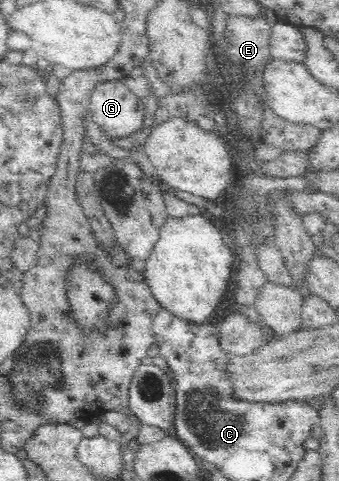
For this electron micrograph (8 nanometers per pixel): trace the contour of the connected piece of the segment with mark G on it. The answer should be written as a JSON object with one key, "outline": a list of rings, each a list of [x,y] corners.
{"outline":[[[121,79],[101,83],[89,96],[90,123],[111,138],[133,135],[145,123],[146,106]]]}

